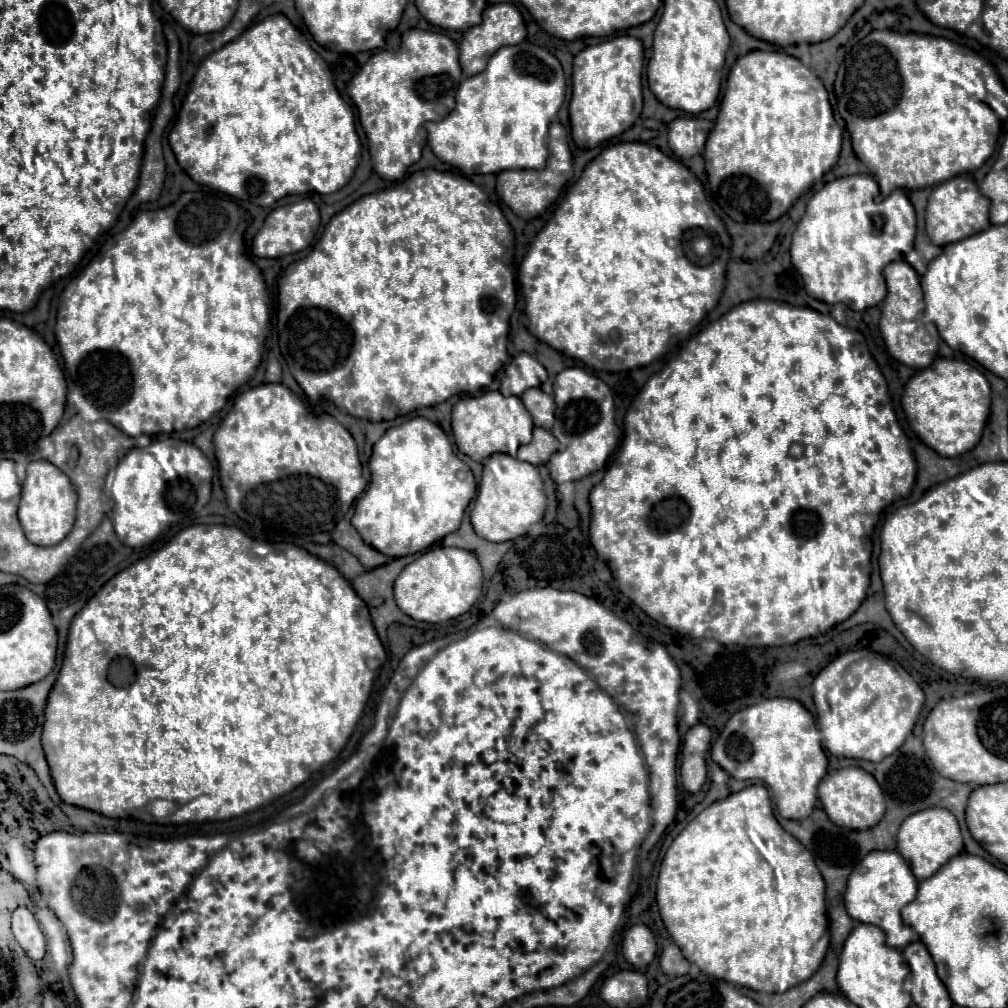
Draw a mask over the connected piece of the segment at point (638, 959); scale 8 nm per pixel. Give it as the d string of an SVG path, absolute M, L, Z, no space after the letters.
M634 925L624 933L622 955L634 967L646 967L656 955L656 941L646 925Z

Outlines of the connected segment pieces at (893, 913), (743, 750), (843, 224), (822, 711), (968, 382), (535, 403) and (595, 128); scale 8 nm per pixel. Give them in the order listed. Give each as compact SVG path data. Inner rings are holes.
M870 851L850 873L848 887L844 893L846 911L852 919L862 923L878 925L884 935L886 943L896 949L904 949L908 943L918 941L918 935L902 923L900 909L916 897L918 881L912 875L910 867L904 863L902 855L896 851Z
M786 697L764 699L744 711L736 711L712 745L710 757L734 779L762 779L774 798L774 810L794 821L812 815L816 787L828 769L812 713L800 701Z
M852 175L828 183L808 201L806 213L792 235L790 255L792 255L792 265L802 275L806 293L810 297L824 303L844 303L854 311L864 311L868 307L874 307L886 297L884 267L896 259L904 259L904 255L912 251L916 215L908 195L902 189L894 191L882 201L876 199L878 191L880 191L878 183L872 177Z
M848 651L826 665L812 683L818 727L826 749L836 757L878 763L912 733L924 705L924 691L898 665L874 651Z
M938 357L930 367L922 369L906 383L906 389L902 395L902 407L906 411L906 417L908 417L912 431L930 449L934 449L942 457L956 457L956 455L970 451L980 441L982 429L984 429L988 413L990 413L990 385L988 385L986 377L970 363L960 361L960 359Z
M528 389L522 393L522 403L534 419L536 427L552 429L554 425L554 397L546 395L542 389Z
M618 35L580 51L573 61L570 127L580 149L594 149L634 125L643 107L644 47L640 39Z

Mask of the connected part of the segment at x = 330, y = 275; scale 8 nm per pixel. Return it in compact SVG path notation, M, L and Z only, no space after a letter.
M424 169L408 175L402 183L360 197L356 203L336 213L326 225L320 241L312 247L312 251L304 259L290 263L279 276L278 347L292 377L312 403L328 399L354 417L368 421L390 421L408 415L420 407L442 403L458 393L478 393L492 383L496 372L510 359L507 343L510 343L511 339L510 318L515 311L517 291L516 278L510 265L514 231L504 219L500 207L492 207L492 203L488 203L488 195L482 191L482 187L462 175L452 175L454 173Z

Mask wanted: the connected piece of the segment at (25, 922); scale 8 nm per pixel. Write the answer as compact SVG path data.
M18 907L14 911L12 933L32 961L40 961L44 957L44 953L46 953L44 935L40 931L38 921L34 919L34 915L26 907Z

